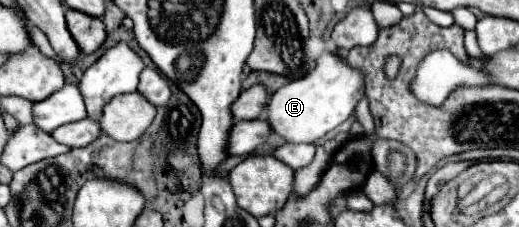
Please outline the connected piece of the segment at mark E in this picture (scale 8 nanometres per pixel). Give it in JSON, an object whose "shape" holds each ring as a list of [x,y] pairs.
{"shape":[[[323,51],[317,59],[317,67],[303,79],[291,81],[277,89],[267,105],[271,131],[283,137],[287,143],[315,143],[337,125],[341,125],[363,97],[365,83],[359,69],[349,67],[335,51]]]}

